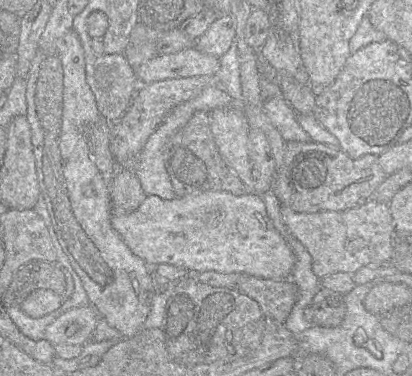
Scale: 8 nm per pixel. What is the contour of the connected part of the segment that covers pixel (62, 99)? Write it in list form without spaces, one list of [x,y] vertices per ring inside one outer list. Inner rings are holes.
[[[72,29],[50,44],[38,48],[27,77],[26,102],[26,118],[31,128],[39,189],[46,201],[59,243],[99,316],[118,330],[123,338],[133,337],[143,329],[152,298],[157,292],[153,269],[130,250],[111,224],[111,189],[97,168],[84,137],[84,126],[104,116],[99,112],[95,95],[86,81],[84,49]]]

